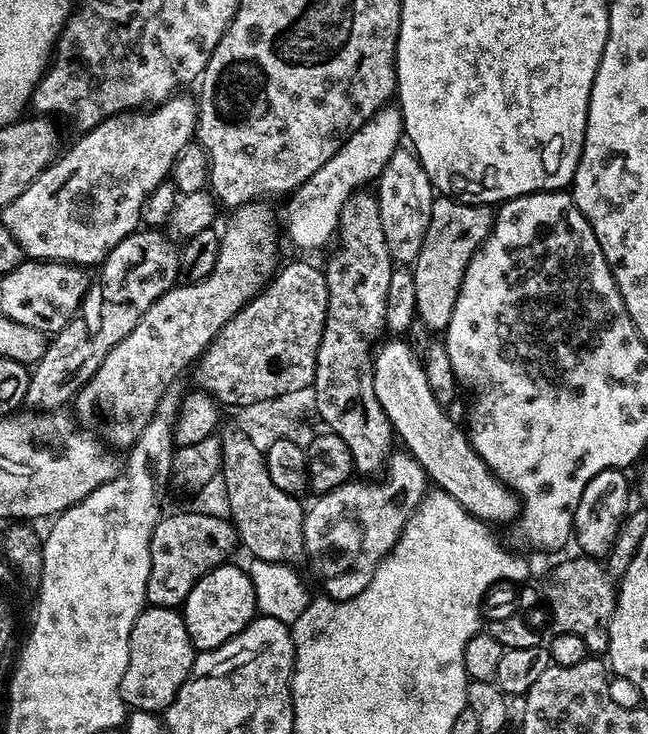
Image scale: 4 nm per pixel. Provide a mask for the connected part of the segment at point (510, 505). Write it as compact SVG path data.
M388 338L384 345L375 349L372 357L372 373L374 374L374 394L378 394L378 402L382 402L382 410L386 410L386 418L390 418L392 431L398 437L403 447L422 466L424 475L439 491L450 494L454 502L458 502L471 516L477 516L489 526L508 524L520 515L520 498L515 492L497 478L482 462L482 458L474 450L467 431L460 428L447 416L445 405L434 398L434 393L426 383L426 370L418 352L415 352L404 338Z

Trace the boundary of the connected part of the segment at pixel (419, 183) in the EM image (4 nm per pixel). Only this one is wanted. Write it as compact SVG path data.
M404 146L396 149L382 170L374 188L374 195L380 203L382 234L386 234L386 246L390 250L393 261L400 266L415 264L418 250L422 250L422 238L426 238L426 226L430 226L434 199L430 178L424 167L420 165L415 152Z

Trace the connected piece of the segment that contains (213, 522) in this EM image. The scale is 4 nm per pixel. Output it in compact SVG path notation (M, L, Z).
M176 512L173 516L165 515L154 526L152 537L150 538L150 578L146 582L146 594L148 595L147 603L154 608L175 608L179 609L184 603L184 599L190 594L190 590L196 585L199 580L210 570L214 570L219 564L225 563L229 559L228 556L232 551L238 548L238 537L236 528L231 519L223 520L220 516L211 516L208 512Z

